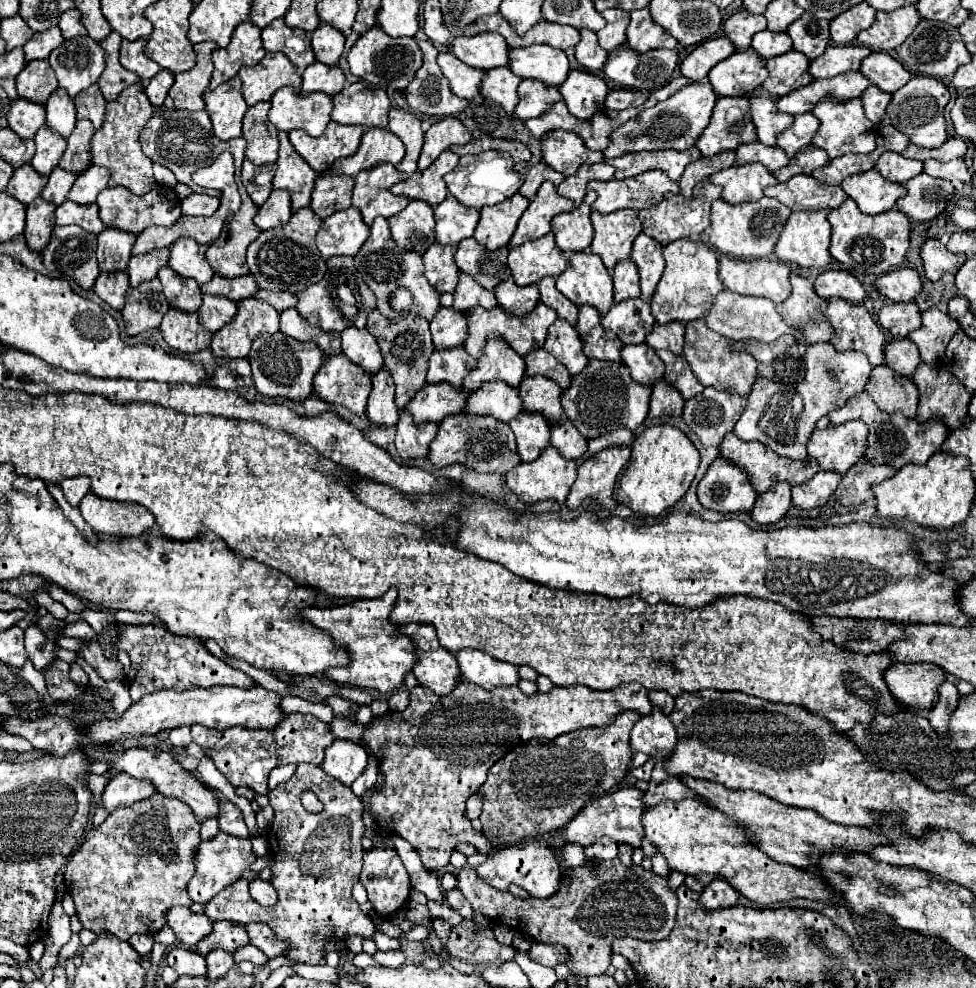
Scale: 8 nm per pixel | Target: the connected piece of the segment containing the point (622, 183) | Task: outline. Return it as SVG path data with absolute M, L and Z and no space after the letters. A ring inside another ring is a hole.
M660 170L644 172L626 180L608 180L608 182L592 180L588 182L588 188L598 194L596 202L592 204L592 210L598 210L600 214L610 214L624 208L642 210L664 200L664 194L668 192L672 194L680 192L678 184L672 182Z

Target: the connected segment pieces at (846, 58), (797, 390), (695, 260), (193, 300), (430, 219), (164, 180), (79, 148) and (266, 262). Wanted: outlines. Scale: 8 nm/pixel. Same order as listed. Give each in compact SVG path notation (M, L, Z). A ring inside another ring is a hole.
M828 46L820 58L810 62L808 72L812 78L832 78L848 70L858 70L868 54L870 50L864 46Z
M830 342L812 344L804 354L804 366L804 380L796 386L784 386L766 378L756 378L748 396L748 406L734 426L734 434L740 440L758 440L770 446L776 454L794 460L806 458L806 444L814 432L814 424L830 410L842 406L850 396L862 394L872 372L864 352L838 352Z
M676 240L664 246L666 270L662 280L656 286L656 292L650 300L652 314L658 324L668 322L690 322L704 318L714 304L714 298L724 290L724 284L718 278L718 254L700 240Z
M170 266L158 270L158 278L162 282L162 292L168 298L170 306L182 312L196 312L202 304L202 292L196 282L188 278L180 278Z
M410 200L410 204L388 222L392 238L402 250L422 256L434 244L434 212L426 202Z
M154 166L154 178L156 178L158 184L168 186L168 188L174 188L178 184L176 178L174 178L174 174L168 168L164 168L164 166Z
M78 120L74 132L68 136L68 148L60 160L60 168L72 174L80 174L90 168L90 138L94 134L94 126L90 120Z
M304 208L296 210L286 224L260 232L260 236L248 246L246 258L250 274L256 278L262 290L298 294L322 280L322 276L326 274L326 262L320 256L320 250L316 248L314 242L320 224L322 224L320 216L314 214L310 208Z

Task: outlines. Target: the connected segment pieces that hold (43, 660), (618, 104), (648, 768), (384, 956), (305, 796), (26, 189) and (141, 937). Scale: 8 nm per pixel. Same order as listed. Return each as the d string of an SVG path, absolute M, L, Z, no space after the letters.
M30 624L26 628L26 652L34 668L42 670L48 666L48 662L54 660L54 642L48 640L36 624Z
M610 90L606 98L606 108L626 110L632 106L642 106L644 102L646 102L646 94L640 90Z
M650 756L648 758L648 762L644 764L644 766L640 766L640 768L634 768L632 770L632 774L634 774L634 778L638 778L638 780L650 780L650 774L652 774L652 770L654 770L654 764L656 764L656 758L654 756Z
M396 950L396 952L376 952L374 960L380 966L402 966L404 964L404 954L400 950Z
M304 790L302 792L302 796L300 796L300 800L302 800L302 806L308 810L308 812L314 812L314 814L318 814L324 806L322 806L322 802L320 802L320 798L312 792L312 790Z
M24 164L14 170L6 186L6 194L20 200L22 204L30 204L40 196L44 186L46 186L46 176L36 174L36 170L32 170L30 164Z
M134 934L128 942L132 944L132 948L134 948L140 956L146 956L146 954L150 954L150 950L152 950L154 938L152 938L150 934Z

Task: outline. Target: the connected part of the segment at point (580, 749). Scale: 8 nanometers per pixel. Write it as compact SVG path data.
M626 710L608 726L576 730L552 742L530 740L514 746L488 770L486 782L476 792L484 800L480 814L482 832L490 840L496 840L496 846L512 846L526 838L558 830L584 802L606 794L622 782L632 760L628 738L636 718L640 714Z

